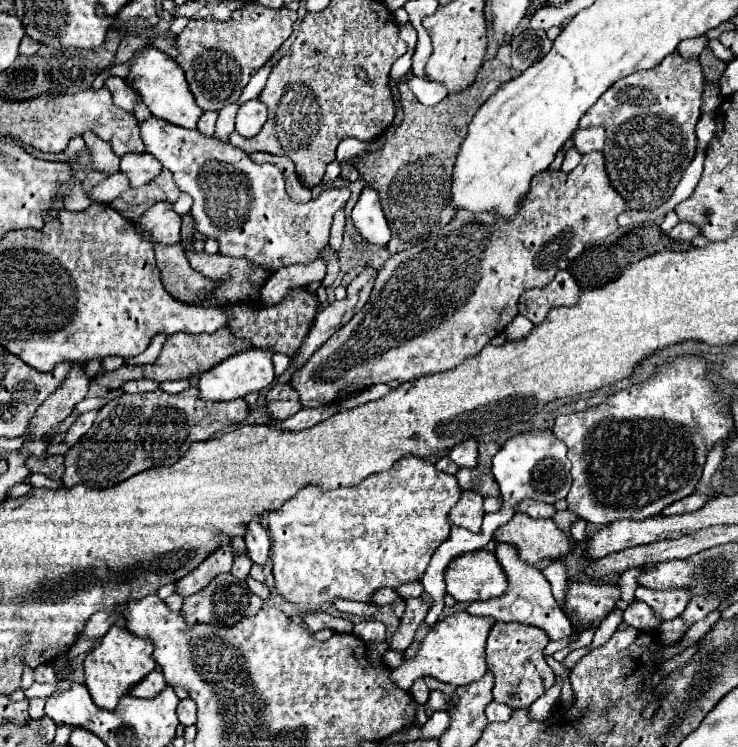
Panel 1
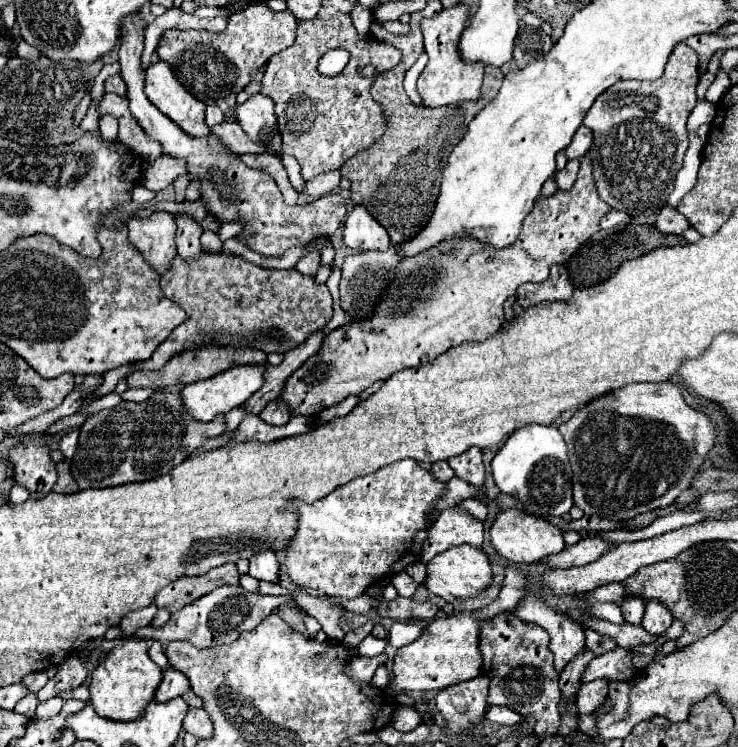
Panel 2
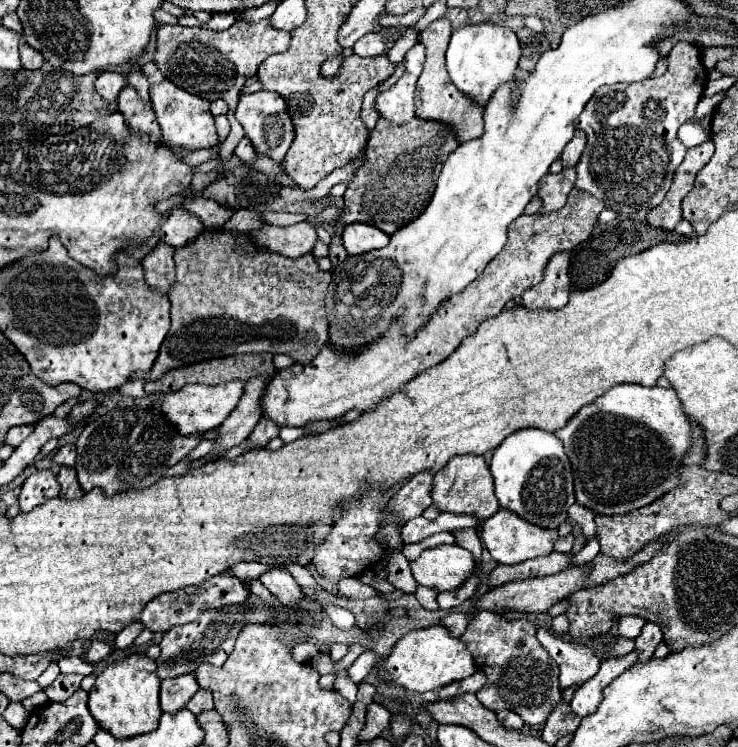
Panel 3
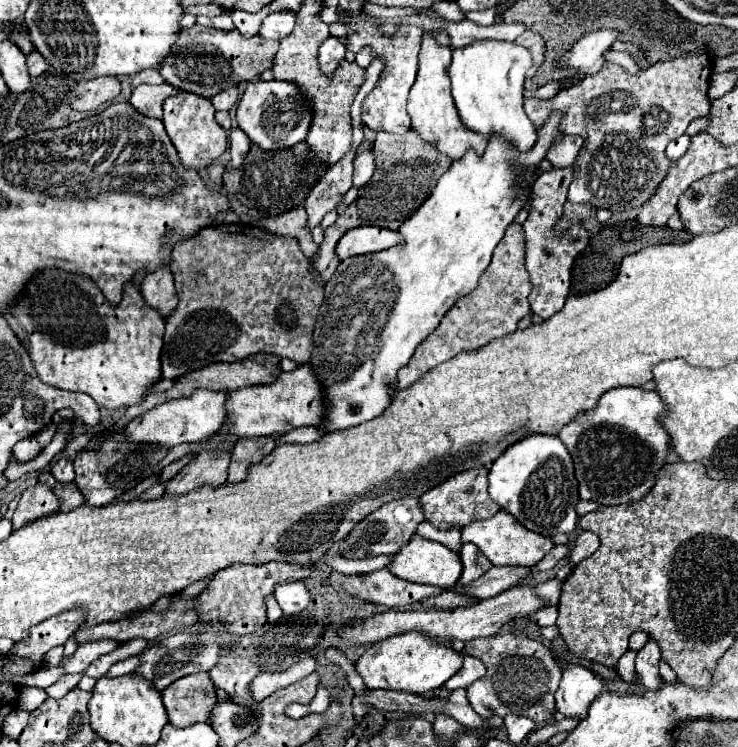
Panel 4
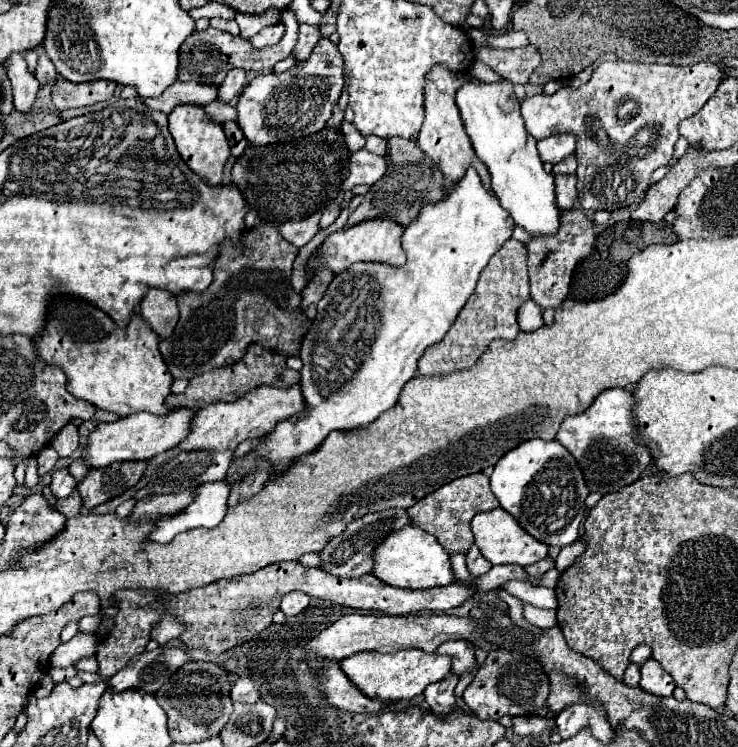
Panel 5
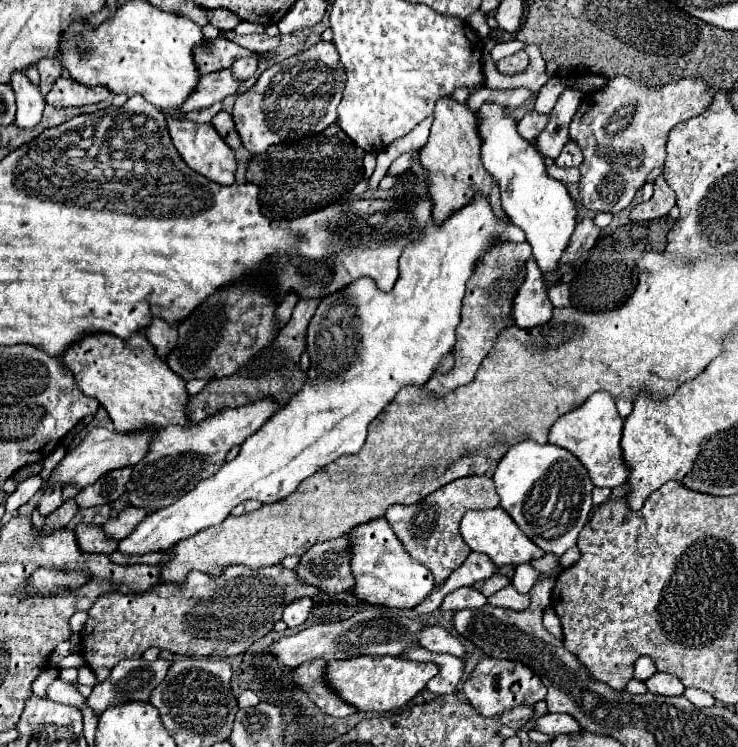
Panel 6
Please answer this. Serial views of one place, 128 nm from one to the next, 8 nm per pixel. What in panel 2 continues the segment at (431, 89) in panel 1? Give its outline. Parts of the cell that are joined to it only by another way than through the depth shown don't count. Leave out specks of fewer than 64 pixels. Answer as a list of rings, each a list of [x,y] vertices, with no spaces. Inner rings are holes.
[[[422,52],[420,58],[414,62],[414,66],[412,66],[412,68],[406,72],[406,76],[404,76],[404,90],[406,90],[406,94],[410,96],[410,100],[412,100],[414,104],[420,104],[420,102],[422,102],[420,96],[418,96],[418,92],[416,92],[416,80],[418,80],[420,72],[424,70],[426,62],[428,62],[428,54]]]

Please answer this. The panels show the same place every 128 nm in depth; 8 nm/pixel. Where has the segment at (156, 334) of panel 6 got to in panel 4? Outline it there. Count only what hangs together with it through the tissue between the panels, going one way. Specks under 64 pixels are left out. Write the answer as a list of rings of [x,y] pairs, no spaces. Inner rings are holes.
[[[166,266],[156,268],[154,272],[146,274],[146,278],[142,280],[140,292],[142,292],[144,302],[156,312],[160,312],[162,318],[168,318],[178,304],[176,290],[174,290],[174,278]]]

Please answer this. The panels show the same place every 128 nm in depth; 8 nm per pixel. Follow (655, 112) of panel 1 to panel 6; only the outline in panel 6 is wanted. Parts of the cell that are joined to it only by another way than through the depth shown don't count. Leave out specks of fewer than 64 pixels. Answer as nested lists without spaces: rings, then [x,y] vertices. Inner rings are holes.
[[[618,76],[608,80],[608,84],[588,96],[584,96],[580,108],[576,110],[570,124],[570,138],[576,140],[584,154],[584,162],[580,164],[580,198],[582,204],[590,210],[604,210],[616,214],[624,210],[636,196],[636,192],[646,182],[648,172],[660,168],[666,160],[666,140],[672,126],[702,114],[710,106],[708,86],[700,80],[678,80],[662,88],[646,88],[644,82],[636,82],[626,76]],[[528,110],[526,116],[518,122],[518,132],[524,140],[532,142],[540,134],[540,130],[546,126],[546,122],[548,122],[548,116],[542,116],[542,114],[536,114],[534,110]]]

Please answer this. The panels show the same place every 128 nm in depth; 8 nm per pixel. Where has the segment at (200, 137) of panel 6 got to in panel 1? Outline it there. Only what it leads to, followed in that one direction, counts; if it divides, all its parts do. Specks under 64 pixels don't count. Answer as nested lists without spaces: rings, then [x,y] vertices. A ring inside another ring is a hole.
[[[146,48],[140,56],[136,56],[132,60],[128,82],[134,84],[134,88],[140,92],[144,104],[148,106],[148,110],[154,116],[160,116],[162,120],[168,120],[182,128],[196,128],[196,124],[202,116],[202,110],[198,108],[188,84],[186,84],[182,68],[174,60],[168,60],[168,56],[164,56],[160,50]]]

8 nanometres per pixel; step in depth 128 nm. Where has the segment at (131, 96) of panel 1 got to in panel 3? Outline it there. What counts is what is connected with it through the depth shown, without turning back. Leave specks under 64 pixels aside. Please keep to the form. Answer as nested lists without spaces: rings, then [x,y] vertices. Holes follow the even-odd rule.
[[[100,72],[100,76],[94,82],[96,92],[100,92],[100,96],[110,102],[116,100],[122,86],[124,86],[124,76],[120,76],[116,72]]]

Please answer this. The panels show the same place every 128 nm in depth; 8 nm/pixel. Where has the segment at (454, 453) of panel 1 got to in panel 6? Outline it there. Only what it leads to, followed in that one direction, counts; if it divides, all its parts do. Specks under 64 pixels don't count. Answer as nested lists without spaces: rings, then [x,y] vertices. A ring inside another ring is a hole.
[[[470,476],[470,478],[458,478],[444,488],[438,488],[436,492],[428,494],[424,500],[412,504],[412,506],[390,506],[386,512],[386,520],[396,532],[398,540],[406,548],[406,552],[420,560],[426,568],[430,568],[436,588],[440,588],[446,578],[460,568],[460,564],[468,558],[470,548],[464,544],[458,528],[460,520],[468,510],[486,510],[498,506],[498,494],[494,490],[494,484],[488,476]]]

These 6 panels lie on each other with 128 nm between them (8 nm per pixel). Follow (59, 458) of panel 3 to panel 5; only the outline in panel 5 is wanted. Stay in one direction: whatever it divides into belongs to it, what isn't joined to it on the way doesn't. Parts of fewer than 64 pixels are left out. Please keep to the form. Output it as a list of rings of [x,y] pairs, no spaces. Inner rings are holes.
[[[66,468],[56,470],[56,472],[52,474],[50,490],[52,490],[52,494],[54,494],[56,498],[66,498],[66,496],[70,496],[72,490],[74,490],[74,486],[76,486],[76,482],[74,482],[74,478],[68,474]]]

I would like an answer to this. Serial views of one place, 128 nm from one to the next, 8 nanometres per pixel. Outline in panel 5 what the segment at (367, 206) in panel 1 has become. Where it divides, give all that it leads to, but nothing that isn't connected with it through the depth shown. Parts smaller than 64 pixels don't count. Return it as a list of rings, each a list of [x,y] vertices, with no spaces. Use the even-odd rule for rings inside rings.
[[[372,218],[372,220],[364,220],[364,222],[356,224],[356,226],[350,226],[346,230],[342,228],[338,232],[332,232],[310,254],[310,258],[306,262],[308,282],[314,278],[314,274],[318,270],[330,270],[334,276],[338,276],[340,272],[348,270],[356,262],[382,262],[382,264],[390,264],[390,266],[402,266],[406,262],[404,250],[400,246],[400,240],[402,240],[404,230],[406,228],[402,224],[396,224],[394,220],[388,220],[388,218]]]

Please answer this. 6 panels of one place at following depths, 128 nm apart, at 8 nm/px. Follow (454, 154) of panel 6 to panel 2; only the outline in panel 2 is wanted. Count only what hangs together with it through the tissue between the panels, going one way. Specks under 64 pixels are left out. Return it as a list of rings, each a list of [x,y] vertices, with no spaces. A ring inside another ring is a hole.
[[[464,4],[442,10],[440,14],[422,20],[424,46],[426,46],[430,60],[420,74],[416,88],[418,88],[418,94],[422,96],[422,104],[426,108],[440,108],[440,106],[458,104],[458,102],[476,102],[480,98],[484,66],[478,62],[466,64],[460,58],[460,52],[456,48],[458,38],[460,38],[462,30],[466,28],[466,20],[468,20],[468,8]]]

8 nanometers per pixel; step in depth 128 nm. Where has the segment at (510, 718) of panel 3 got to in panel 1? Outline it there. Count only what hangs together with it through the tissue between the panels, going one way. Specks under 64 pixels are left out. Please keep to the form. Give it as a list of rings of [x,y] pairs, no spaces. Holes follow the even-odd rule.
[[[490,702],[486,706],[486,718],[490,722],[504,722],[512,716],[512,708],[508,708],[506,704],[498,704],[498,702]]]

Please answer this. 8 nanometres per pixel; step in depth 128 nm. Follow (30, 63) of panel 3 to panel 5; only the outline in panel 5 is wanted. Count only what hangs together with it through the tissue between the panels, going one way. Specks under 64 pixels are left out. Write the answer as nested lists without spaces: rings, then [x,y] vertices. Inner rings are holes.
[[[42,52],[40,58],[38,58],[38,68],[36,68],[36,74],[34,74],[34,76],[38,78],[38,82],[40,82],[42,86],[54,84],[56,78],[58,78],[58,72],[56,72],[52,60],[48,60],[48,56],[46,56],[44,52]]]

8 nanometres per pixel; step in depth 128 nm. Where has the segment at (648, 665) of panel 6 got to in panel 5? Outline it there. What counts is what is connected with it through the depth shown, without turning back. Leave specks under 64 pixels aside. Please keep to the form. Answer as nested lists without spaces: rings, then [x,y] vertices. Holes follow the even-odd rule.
[[[640,644],[640,646],[632,652],[630,662],[632,662],[632,664],[636,664],[636,666],[642,666],[648,658],[650,658],[650,648],[648,648],[648,646],[644,646],[644,644]]]

